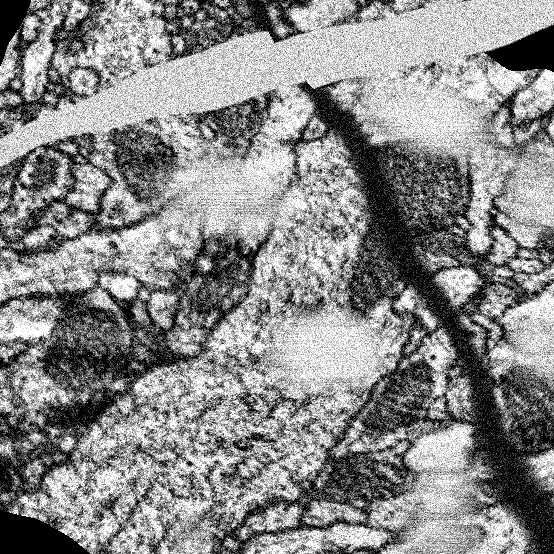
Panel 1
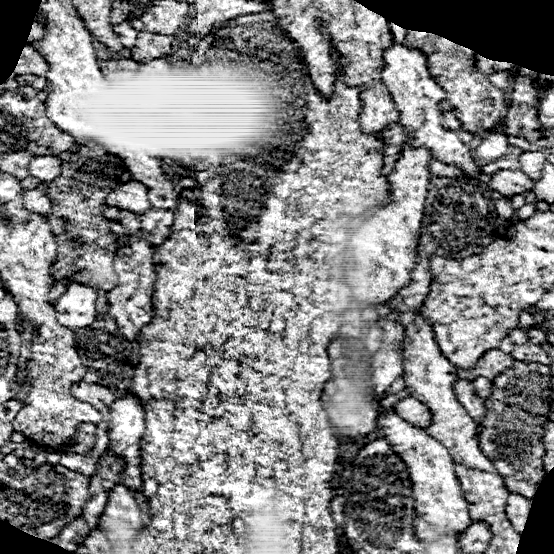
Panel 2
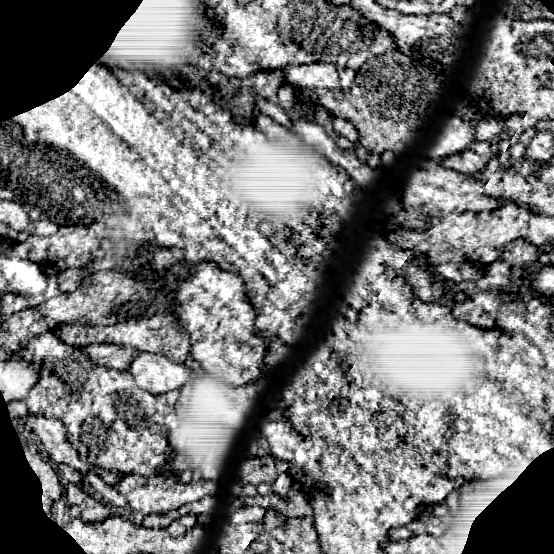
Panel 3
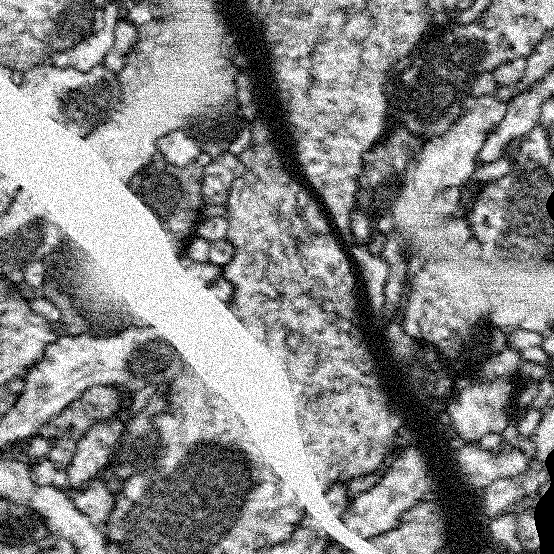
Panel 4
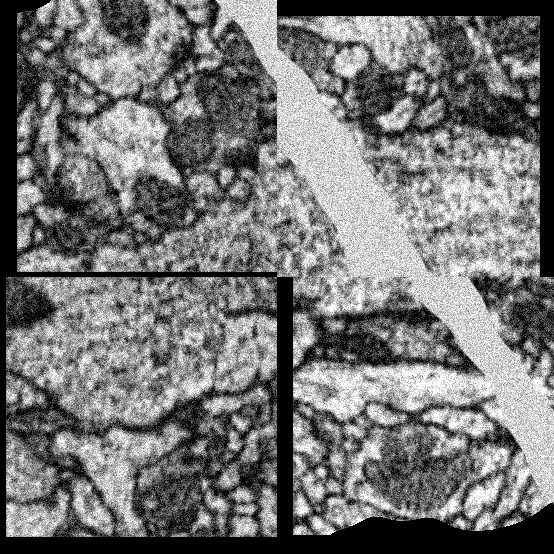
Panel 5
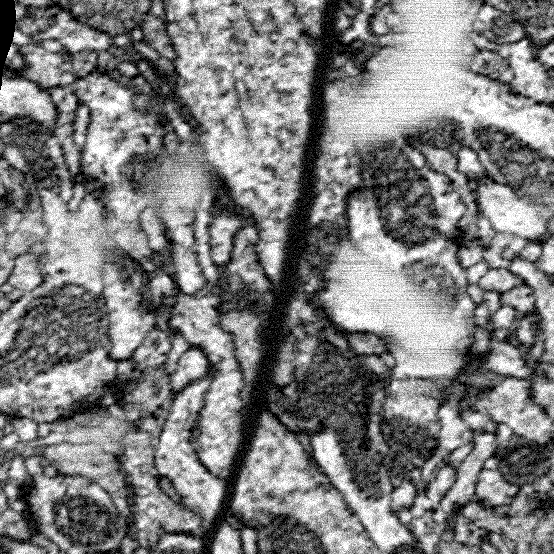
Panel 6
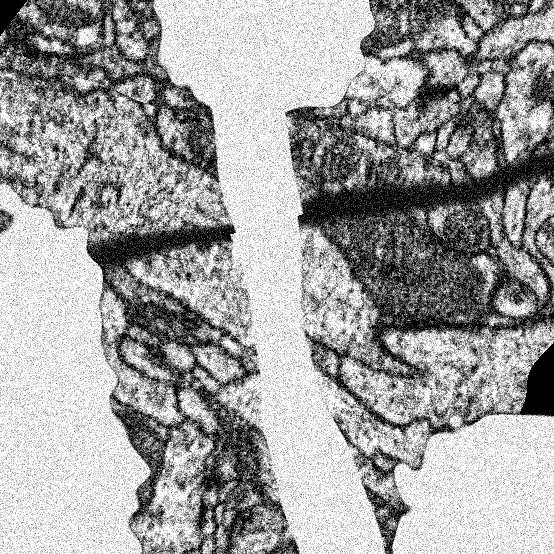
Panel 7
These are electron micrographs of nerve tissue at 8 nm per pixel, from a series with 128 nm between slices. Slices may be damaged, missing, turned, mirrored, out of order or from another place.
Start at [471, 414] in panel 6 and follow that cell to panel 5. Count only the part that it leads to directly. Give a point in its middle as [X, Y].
[22, 169]

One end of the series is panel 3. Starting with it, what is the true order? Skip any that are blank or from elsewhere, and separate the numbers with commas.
3, 5, 4, 2, 1, 7, 6

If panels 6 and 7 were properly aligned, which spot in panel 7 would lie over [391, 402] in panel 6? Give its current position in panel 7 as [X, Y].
[428, 218]

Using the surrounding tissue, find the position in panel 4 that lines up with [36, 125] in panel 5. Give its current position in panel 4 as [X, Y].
[9, 454]

